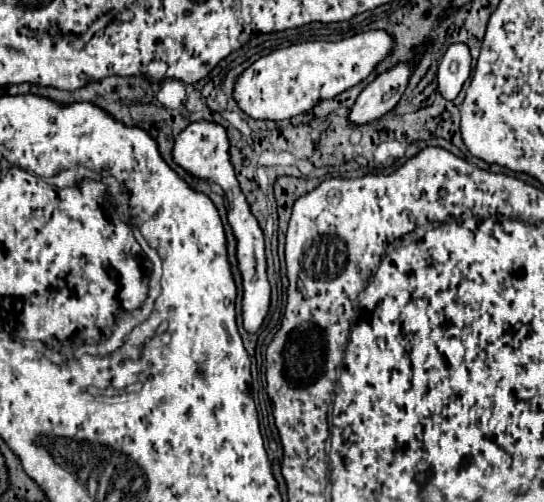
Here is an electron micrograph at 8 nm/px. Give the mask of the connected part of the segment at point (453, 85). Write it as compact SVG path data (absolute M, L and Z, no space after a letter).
M462 42L450 44L438 68L438 92L446 100L454 100L460 94L464 82L470 78L470 74L472 74L470 48Z

